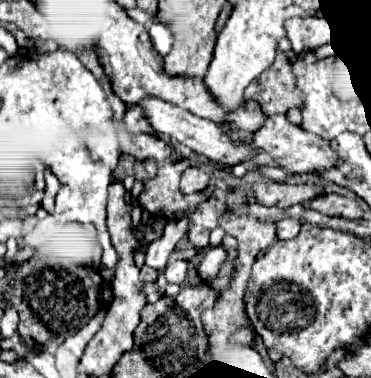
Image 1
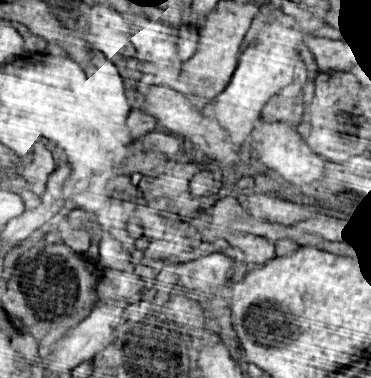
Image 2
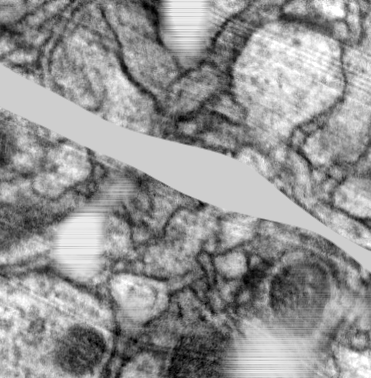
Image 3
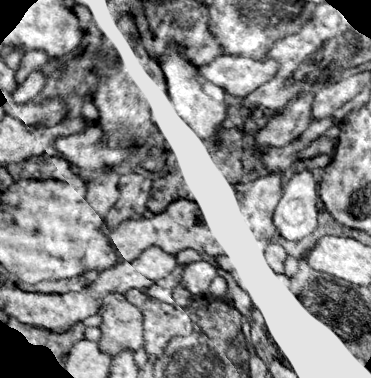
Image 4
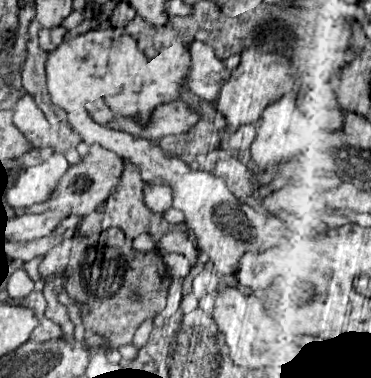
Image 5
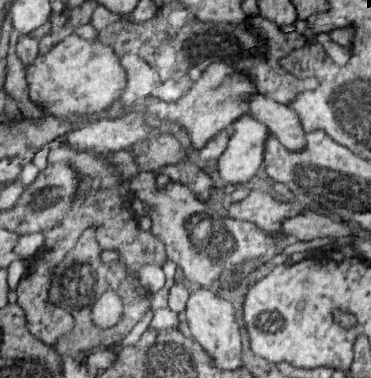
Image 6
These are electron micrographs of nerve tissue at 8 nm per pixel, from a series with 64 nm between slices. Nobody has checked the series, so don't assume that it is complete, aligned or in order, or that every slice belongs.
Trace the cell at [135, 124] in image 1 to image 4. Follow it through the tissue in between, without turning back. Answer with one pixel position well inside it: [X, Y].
[101, 198]

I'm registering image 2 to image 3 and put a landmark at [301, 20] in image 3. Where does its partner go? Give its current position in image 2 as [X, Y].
[29, 56]

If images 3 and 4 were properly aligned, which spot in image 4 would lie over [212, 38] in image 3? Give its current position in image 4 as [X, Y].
[45, 129]

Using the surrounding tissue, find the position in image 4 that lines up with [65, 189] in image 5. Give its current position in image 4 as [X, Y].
[105, 357]

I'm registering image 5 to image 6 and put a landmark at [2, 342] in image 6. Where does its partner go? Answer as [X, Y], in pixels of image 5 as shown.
[25, 328]

